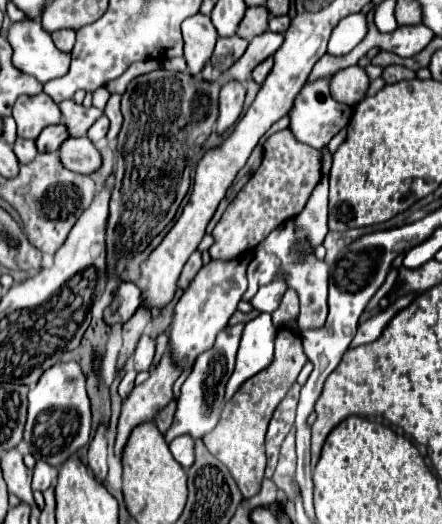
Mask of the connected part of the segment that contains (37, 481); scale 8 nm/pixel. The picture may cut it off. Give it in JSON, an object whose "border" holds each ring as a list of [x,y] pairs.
{"border":[[[36,462],[36,468],[34,468],[34,480],[32,480],[32,490],[40,490],[44,492],[58,476],[58,470],[46,462]]]}

